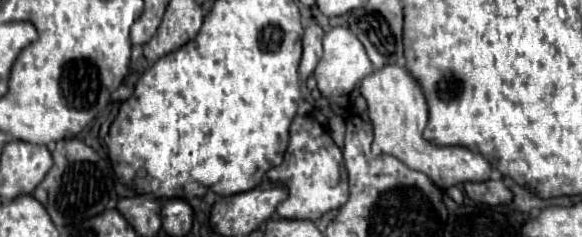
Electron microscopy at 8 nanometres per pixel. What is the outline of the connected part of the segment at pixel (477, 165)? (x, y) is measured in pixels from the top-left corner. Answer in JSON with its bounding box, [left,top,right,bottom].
[360,63,490,189]

